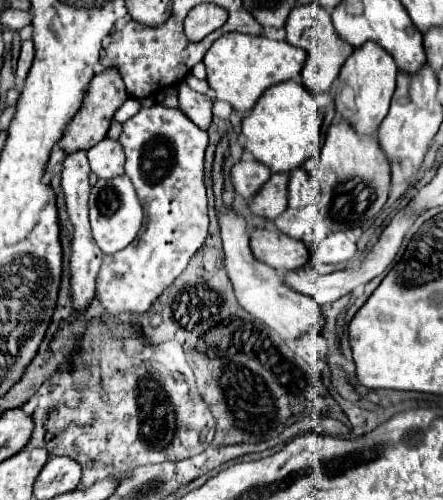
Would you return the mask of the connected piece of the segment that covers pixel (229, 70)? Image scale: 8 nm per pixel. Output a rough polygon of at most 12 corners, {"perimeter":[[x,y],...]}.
{"perimeter":[[226,33],[204,55],[216,99],[248,113],[298,79],[306,53]]}

